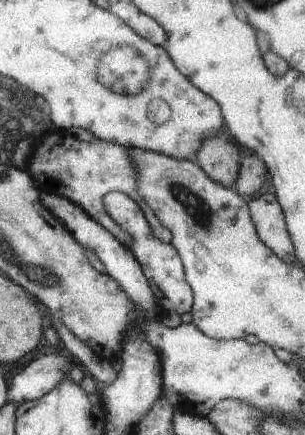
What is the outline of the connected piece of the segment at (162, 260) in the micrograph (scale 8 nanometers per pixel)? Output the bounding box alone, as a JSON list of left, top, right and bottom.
[103,192,193,316]

